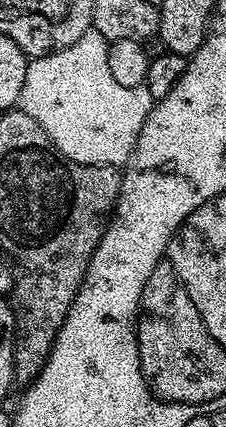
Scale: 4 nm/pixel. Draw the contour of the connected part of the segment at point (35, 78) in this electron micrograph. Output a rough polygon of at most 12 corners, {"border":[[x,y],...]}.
{"border":[[109,43],[29,59],[18,107],[64,157],[127,164],[154,103]]}

